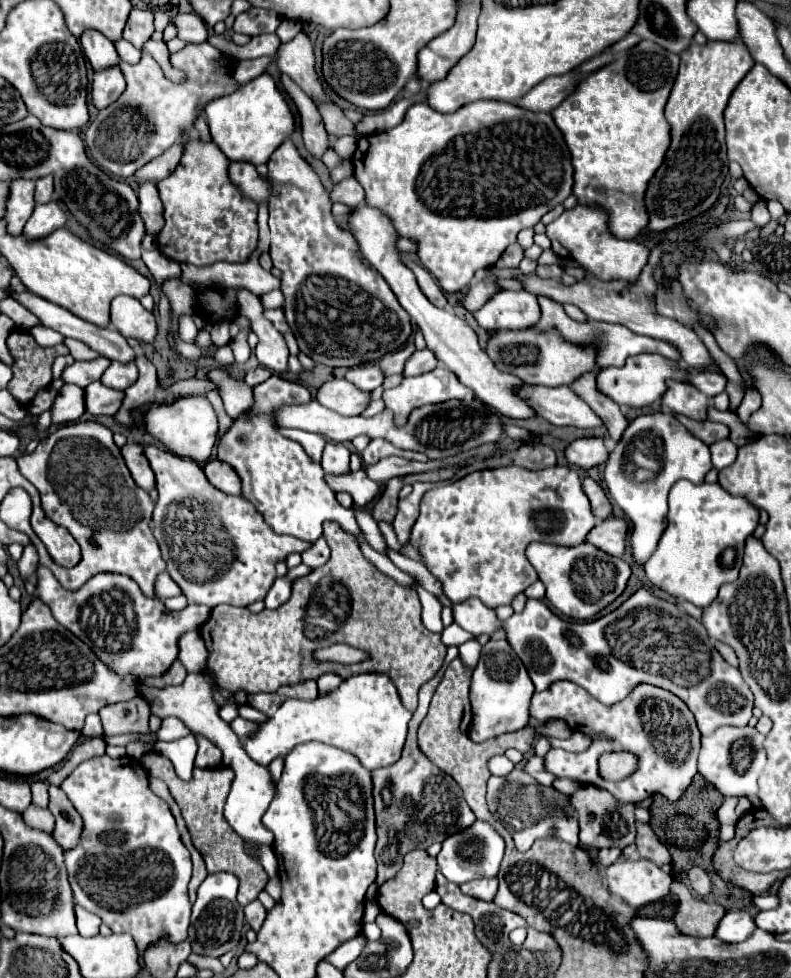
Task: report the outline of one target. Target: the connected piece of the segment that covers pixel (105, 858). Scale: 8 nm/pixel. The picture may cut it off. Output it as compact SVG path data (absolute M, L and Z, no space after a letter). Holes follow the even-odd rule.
M108 755L82 761L64 781L61 789L70 797L74 807L84 819L84 833L78 847L64 853L74 899L80 907L96 913L112 933L130 933L144 953L146 945L158 937L170 937L170 941L184 941L188 937L192 903L188 901L188 881L192 873L190 853L180 841L176 821L164 799L154 795L148 787L148 773L142 763L130 755L112 759ZM112 833L120 835L116 845L108 845Z

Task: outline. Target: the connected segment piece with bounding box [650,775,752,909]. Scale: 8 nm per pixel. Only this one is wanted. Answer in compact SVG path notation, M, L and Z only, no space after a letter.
M696 775L692 785L686 789L686 793L678 801L668 801L660 793L654 795L654 801L650 805L650 813L652 813L650 825L658 833L658 839L672 853L672 867L674 867L674 875L678 879L684 879L686 873L690 871L690 867L700 865L710 873L710 877L714 881L714 889L710 895L712 901L724 903L726 893L732 891L730 905L740 907L740 909L748 909L752 903L752 893L746 889L738 889L738 887L732 889L730 883L724 883L718 875L712 873L712 855L720 843L720 823L716 819L716 809L722 805L722 801L724 801L724 797L718 793L718 789L712 783L708 783L702 775Z

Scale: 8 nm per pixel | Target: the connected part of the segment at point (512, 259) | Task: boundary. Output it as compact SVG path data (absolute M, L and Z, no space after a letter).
M514 243L514 245L510 245L504 253L502 253L502 257L496 261L496 267L518 267L518 263L522 261L522 247L518 245L518 243Z

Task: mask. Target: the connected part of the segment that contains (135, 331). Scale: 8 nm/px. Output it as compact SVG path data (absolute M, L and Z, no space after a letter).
M120 295L112 301L110 313L112 325L126 337L134 337L142 343L152 343L156 337L156 319L150 311L142 307L142 303L134 297Z

